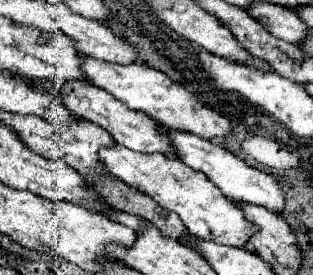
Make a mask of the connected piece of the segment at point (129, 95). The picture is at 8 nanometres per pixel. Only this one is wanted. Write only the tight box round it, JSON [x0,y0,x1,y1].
[83,57,231,145]

